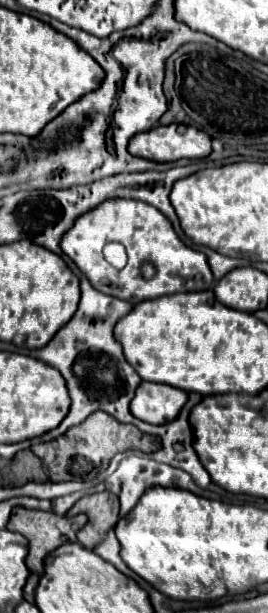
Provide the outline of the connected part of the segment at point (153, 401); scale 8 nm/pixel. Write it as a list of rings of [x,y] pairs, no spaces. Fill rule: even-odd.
[[[142,381],[136,389],[136,395],[130,403],[130,411],[146,423],[162,425],[174,421],[184,407],[188,395],[182,389],[164,385],[164,383],[150,383]]]

